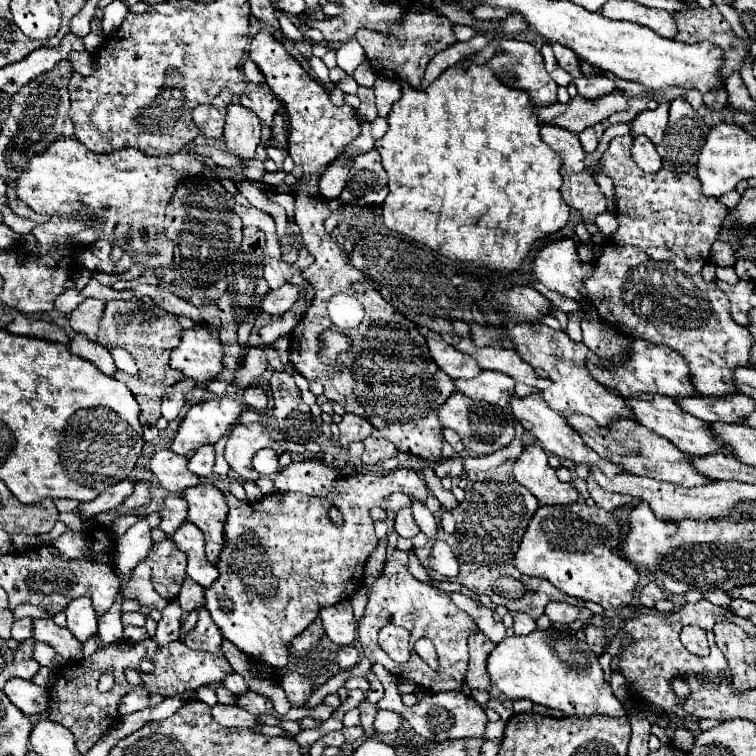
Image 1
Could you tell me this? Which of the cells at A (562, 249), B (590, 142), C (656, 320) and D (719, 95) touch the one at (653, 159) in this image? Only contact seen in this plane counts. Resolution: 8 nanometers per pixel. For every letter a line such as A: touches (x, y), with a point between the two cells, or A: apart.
A: apart
B: apart
C: touches (636, 162)
D: apart

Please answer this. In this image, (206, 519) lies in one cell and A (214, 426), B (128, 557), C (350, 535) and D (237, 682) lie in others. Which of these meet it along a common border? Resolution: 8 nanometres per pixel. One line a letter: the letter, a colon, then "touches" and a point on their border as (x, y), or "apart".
A: apart
B: apart
C: touches (223, 527)
D: apart

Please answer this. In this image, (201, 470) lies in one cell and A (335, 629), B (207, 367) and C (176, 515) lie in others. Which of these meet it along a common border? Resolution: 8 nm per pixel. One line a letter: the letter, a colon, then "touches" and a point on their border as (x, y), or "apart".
A: apart
B: apart
C: apart

